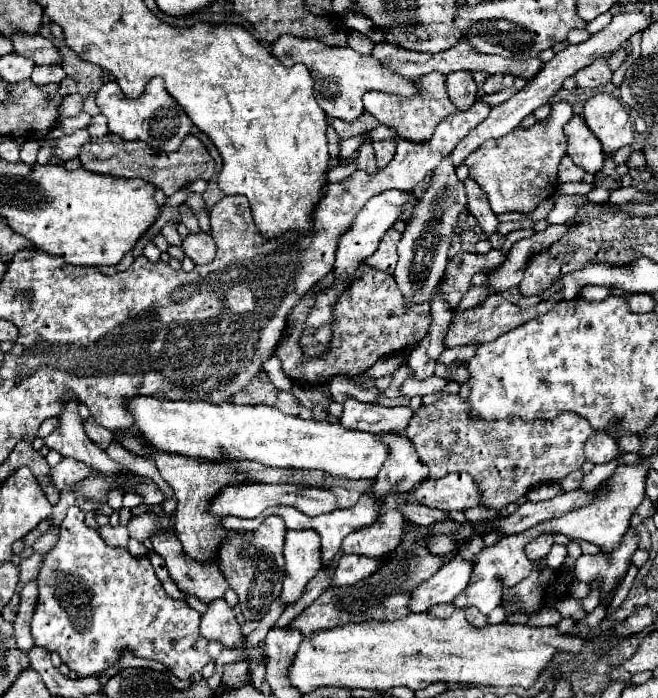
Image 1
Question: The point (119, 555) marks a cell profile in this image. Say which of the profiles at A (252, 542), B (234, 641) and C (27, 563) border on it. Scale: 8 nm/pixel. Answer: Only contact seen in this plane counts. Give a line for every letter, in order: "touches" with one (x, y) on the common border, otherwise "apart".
A: apart
B: touches (200, 631)
C: touches (40, 569)

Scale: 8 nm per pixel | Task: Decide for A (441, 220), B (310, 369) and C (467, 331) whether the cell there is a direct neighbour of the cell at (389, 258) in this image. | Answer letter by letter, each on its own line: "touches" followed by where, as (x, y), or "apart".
A: touches (397, 253)
B: touches (377, 268)
C: apart

